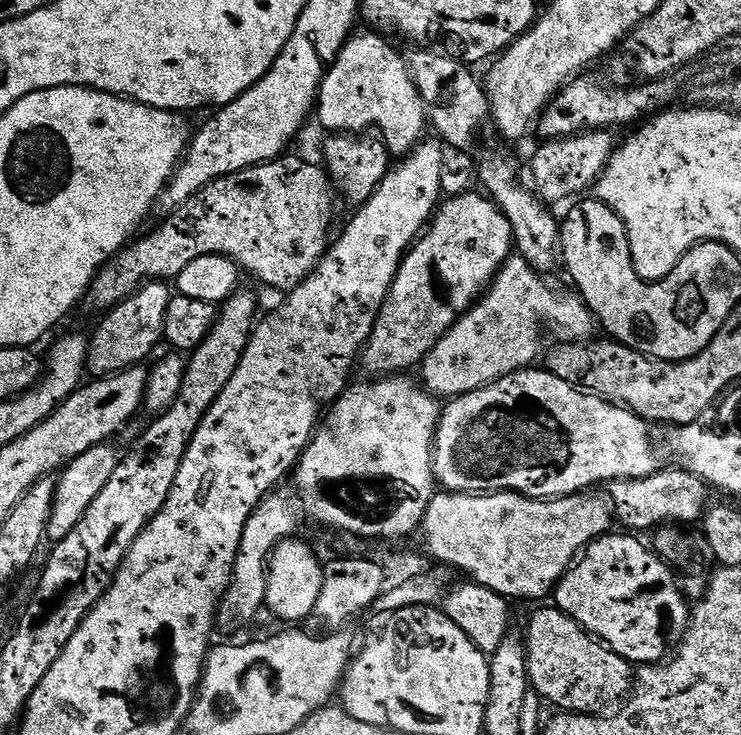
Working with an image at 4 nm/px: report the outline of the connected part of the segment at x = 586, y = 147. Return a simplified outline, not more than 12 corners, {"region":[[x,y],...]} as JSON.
{"region":[[608,130],[549,140],[534,191],[556,206],[593,187],[618,147]]}

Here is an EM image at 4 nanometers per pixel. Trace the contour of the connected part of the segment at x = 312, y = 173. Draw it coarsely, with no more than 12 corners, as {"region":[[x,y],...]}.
{"region":[[285,154],[210,182],[100,267],[117,308],[194,258],[287,294],[330,247],[337,193]]}

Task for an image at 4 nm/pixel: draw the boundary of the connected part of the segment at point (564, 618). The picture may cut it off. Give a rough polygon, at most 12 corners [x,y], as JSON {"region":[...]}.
{"region":[[561,608],[529,618],[531,691],[600,714],[633,665]]}

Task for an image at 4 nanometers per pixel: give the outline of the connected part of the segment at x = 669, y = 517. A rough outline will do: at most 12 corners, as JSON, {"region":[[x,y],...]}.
{"region":[[679,466],[613,480],[625,529],[703,521],[710,485]]}

